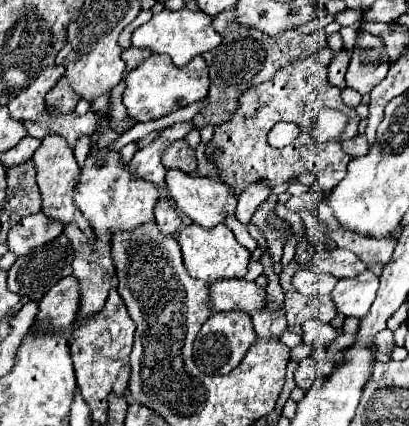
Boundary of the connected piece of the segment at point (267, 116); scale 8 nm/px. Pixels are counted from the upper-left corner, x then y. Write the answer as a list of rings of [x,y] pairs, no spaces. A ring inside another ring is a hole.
[[[311,54],[307,58],[289,62],[287,66],[279,68],[279,72],[275,72],[275,76],[269,82],[247,88],[239,96],[239,106],[235,114],[227,122],[215,128],[213,140],[205,150],[205,158],[211,160],[213,152],[221,152],[221,156],[211,162],[217,166],[217,178],[223,184],[227,184],[235,196],[239,196],[247,186],[255,182],[275,188],[303,172],[313,172],[313,174],[323,172],[321,188],[329,194],[345,176],[351,156],[343,152],[341,144],[315,144],[315,140],[307,136],[307,128],[321,108],[339,108],[347,112],[349,124],[347,124],[345,138],[355,138],[359,134],[357,132],[361,122],[359,114],[351,106],[343,104],[341,90],[331,86],[327,80],[329,62],[331,62],[331,54]],[[283,120],[297,124],[301,128],[301,134],[293,140],[293,144],[279,150],[267,144],[267,134],[277,122]]]

